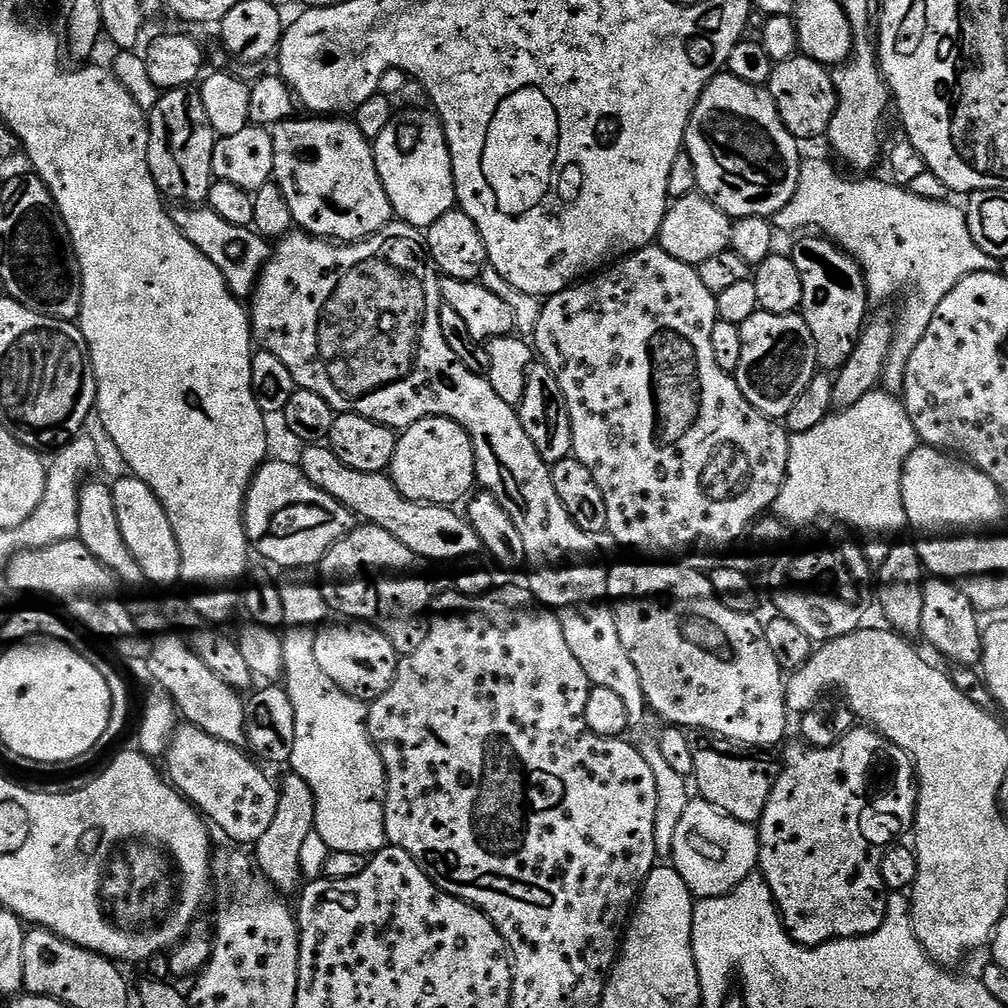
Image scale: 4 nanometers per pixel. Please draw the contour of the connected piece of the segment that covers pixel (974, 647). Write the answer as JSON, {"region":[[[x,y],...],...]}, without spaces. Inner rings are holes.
{"region":[[[947,578],[925,579],[922,604],[923,639],[928,639],[952,666],[979,665],[984,655],[981,617],[960,585]]]}

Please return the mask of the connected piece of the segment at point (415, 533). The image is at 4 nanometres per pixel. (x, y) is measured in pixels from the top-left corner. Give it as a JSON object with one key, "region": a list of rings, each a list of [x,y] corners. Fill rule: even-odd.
{"region":[[[323,443],[305,447],[303,450],[305,452],[301,454],[300,460],[298,459],[298,466],[303,470],[304,476],[310,478],[314,486],[318,486],[318,490],[326,490],[330,498],[338,498],[338,502],[342,502],[342,506],[346,506],[346,510],[353,512],[364,524],[377,524],[379,528],[386,530],[386,534],[394,534],[394,538],[398,538],[398,542],[402,542],[402,546],[406,546],[415,556],[419,556],[421,561],[456,560],[455,562],[460,562],[465,558],[475,557],[472,555],[476,551],[481,551],[478,534],[472,529],[467,519],[461,513],[459,516],[451,507],[414,502],[396,489],[388,472],[350,470],[350,466],[346,466],[346,462],[342,462],[342,458],[338,458],[338,454],[334,454],[332,449]]]}

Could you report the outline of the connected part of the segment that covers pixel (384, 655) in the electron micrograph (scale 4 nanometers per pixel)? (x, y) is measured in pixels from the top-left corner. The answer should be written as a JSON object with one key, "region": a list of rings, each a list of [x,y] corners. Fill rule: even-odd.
{"region":[[[363,622],[340,623],[344,624],[329,623],[316,632],[314,658],[318,666],[322,666],[322,674],[326,674],[326,678],[330,678],[336,688],[359,700],[374,701],[390,690],[396,673],[398,653],[390,638],[386,638],[386,634],[377,628]]]}

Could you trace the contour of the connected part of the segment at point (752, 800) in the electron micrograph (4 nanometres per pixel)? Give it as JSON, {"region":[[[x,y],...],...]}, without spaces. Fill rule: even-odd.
{"region":[[[700,732],[697,737],[692,740],[695,791],[697,788],[700,791],[697,793],[706,802],[714,805],[720,812],[733,816],[738,822],[759,825],[767,808],[767,803],[771,800],[776,779],[780,777],[781,765],[778,763],[777,757],[775,760],[771,751],[745,748],[743,744],[735,744],[732,740],[726,739],[725,736],[714,736],[711,732]]]}

